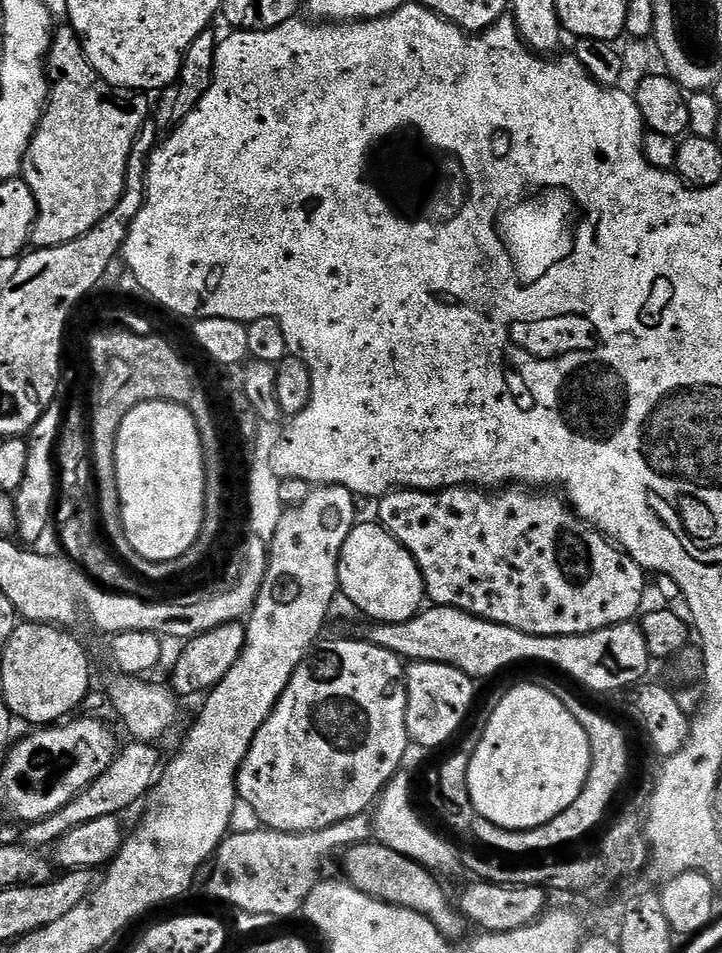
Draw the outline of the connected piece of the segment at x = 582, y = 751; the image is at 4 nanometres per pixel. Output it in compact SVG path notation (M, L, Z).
M520 684L497 702L496 709L486 719L482 742L478 742L478 750L474 750L470 758L466 796L472 799L476 816L511 832L525 832L558 818L558 814L562 814L578 794L582 794L591 761L590 738L586 738L586 730L582 730L578 718L574 718L558 698L554 698L551 687Z

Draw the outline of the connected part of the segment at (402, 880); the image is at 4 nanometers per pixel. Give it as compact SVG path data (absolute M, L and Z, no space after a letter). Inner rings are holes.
M379 842L346 848L342 852L342 858L344 858L345 872L343 875L348 883L379 900L387 901L388 904L397 904L400 908L415 907L418 914L422 914L430 922L434 922L434 926L438 926L443 936L463 937L460 935L463 934L464 928L466 929L464 917L458 911L457 905L453 901L452 904L448 901L443 886L439 884L441 881L422 865L382 846ZM414 896L416 896L416 901L414 901Z

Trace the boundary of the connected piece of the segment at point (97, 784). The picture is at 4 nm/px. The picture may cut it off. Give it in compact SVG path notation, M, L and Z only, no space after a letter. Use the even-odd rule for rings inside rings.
M130 742L117 753L114 762L102 775L96 779L90 787L74 797L70 803L37 823L25 825L18 836L19 843L33 850L42 846L53 845L72 829L79 825L95 820L95 818L121 815L120 812L134 805L143 795L144 797L152 790L159 775L162 759L155 745Z

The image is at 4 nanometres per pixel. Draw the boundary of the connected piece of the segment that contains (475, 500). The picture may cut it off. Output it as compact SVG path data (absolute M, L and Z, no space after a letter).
M461 486L442 488L435 492L423 492L417 488L394 488L384 496L379 497L380 516L378 516L378 523L412 555L414 562L420 567L427 599L433 605L441 608L457 608L483 620L539 636L590 634L594 630L602 630L606 626L629 623L635 617L632 615L636 611L638 611L637 613L641 611L640 603L644 600L645 569L640 568L638 562L634 562L634 558L627 556L623 548L609 540L604 533L593 528L581 516L576 515L572 511L571 504L563 495L557 494L555 496L552 492L555 491L533 490L528 486L504 486L499 490L492 491L475 486Z

